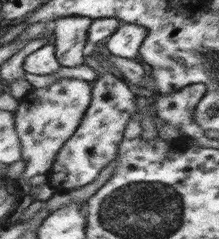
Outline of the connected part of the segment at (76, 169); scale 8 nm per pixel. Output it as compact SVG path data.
M86 43L84 49L84 64L95 69L97 80L92 83L92 98L89 107L85 110L80 126L73 132L73 136L64 143L63 148L57 153L54 159L55 165L47 172L47 185L51 186L55 193L64 193L73 191L89 185L92 181L98 178L101 170L108 165L109 162L116 160L119 145L123 142L125 127L131 119L132 115L138 115L136 106L143 103L144 100L138 98L129 89L124 79L118 79L115 75L107 73L99 63L93 59L95 51L95 43Z

